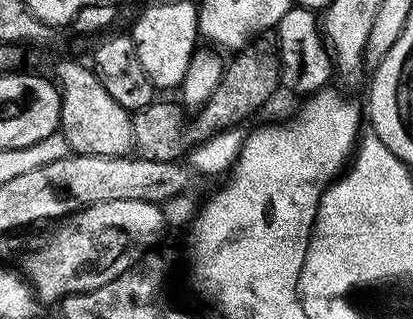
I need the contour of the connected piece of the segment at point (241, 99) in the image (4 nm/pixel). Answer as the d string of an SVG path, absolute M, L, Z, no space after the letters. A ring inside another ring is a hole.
M257 38L247 47L235 52L231 59L232 64L229 62L223 68L223 75L214 93L193 114L196 116L189 123L184 120L186 111L179 102L176 104L155 101L132 115L134 147L143 158L163 163L183 160L193 147L214 137L219 131L227 131L240 125L243 119L254 114L263 103L270 102L276 90L281 90L280 56L277 44L271 38Z

